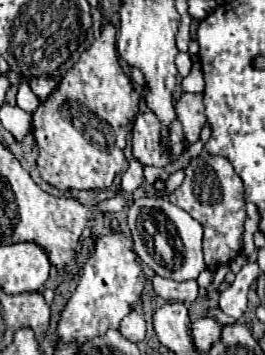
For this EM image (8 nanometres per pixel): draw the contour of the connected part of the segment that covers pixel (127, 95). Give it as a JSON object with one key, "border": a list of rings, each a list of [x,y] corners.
{"border":[[[109,22],[103,26],[101,36],[87,48],[77,64],[61,76],[59,88],[33,112],[33,136],[37,138],[39,158],[37,168],[41,178],[59,190],[103,190],[109,188],[117,174],[127,170],[127,158],[123,156],[127,128],[137,114],[139,94],[131,86],[129,76],[121,70],[115,50],[117,28]]]}

